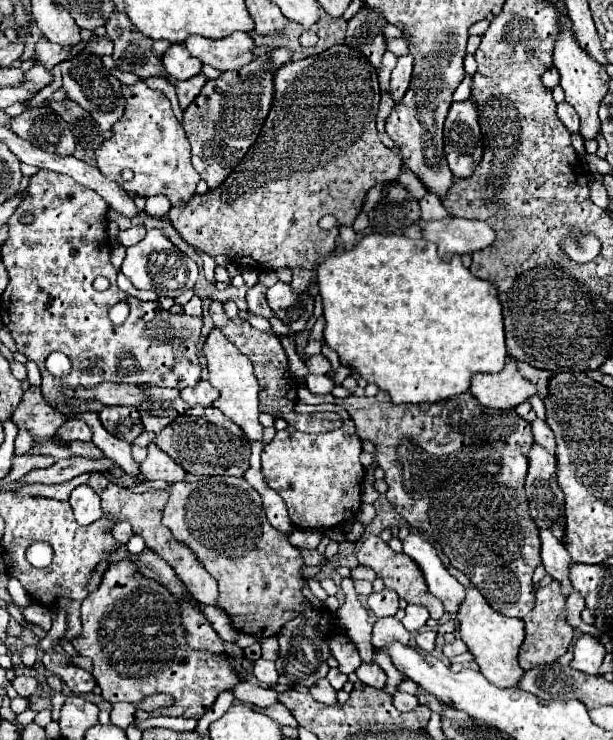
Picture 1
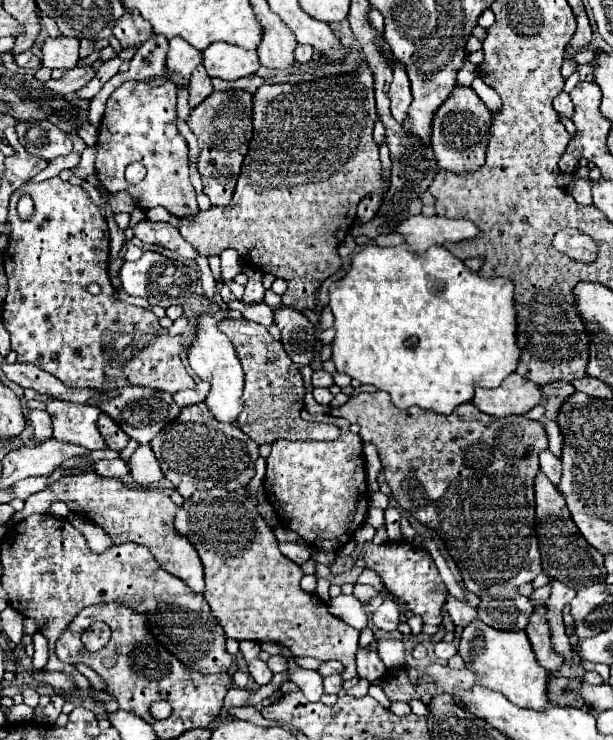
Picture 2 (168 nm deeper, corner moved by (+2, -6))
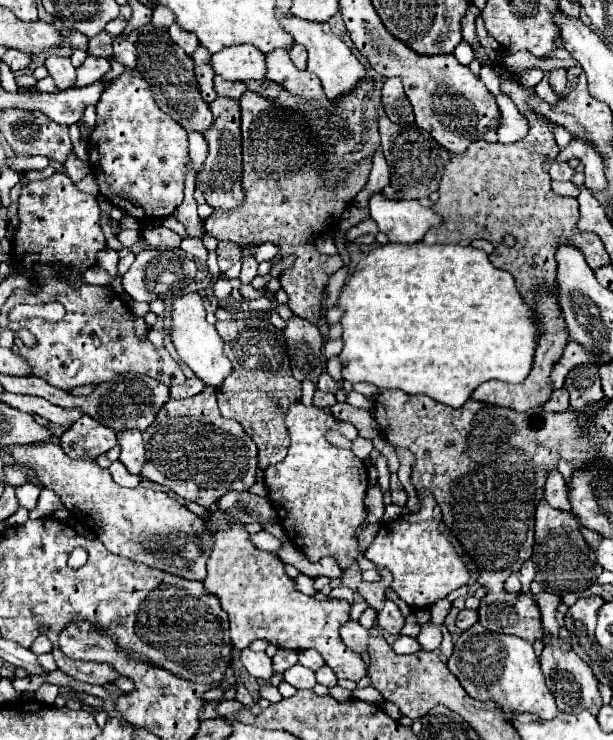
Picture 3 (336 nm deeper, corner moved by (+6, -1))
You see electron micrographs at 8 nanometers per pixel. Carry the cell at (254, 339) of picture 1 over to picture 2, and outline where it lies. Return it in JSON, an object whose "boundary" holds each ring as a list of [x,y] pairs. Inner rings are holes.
{"boundary":[[[244,318],[222,320],[218,328],[234,344],[238,360],[244,368],[244,410],[240,412],[236,426],[244,430],[258,446],[272,444],[276,440],[336,440],[340,436],[340,428],[336,426],[306,422],[300,418],[304,404],[302,374],[286,356],[280,340],[272,338],[264,326]]]}

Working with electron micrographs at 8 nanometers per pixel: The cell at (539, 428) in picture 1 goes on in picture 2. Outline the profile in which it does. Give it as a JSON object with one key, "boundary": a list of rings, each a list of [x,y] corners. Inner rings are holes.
{"boundary":[[[550,450],[540,452],[540,470],[548,476],[548,480],[550,480],[554,486],[558,486],[560,476],[562,476],[562,462],[560,462]]]}

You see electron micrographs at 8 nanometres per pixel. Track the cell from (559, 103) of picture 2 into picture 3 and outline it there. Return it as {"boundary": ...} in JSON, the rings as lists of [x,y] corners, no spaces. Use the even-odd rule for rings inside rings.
{"boundary":[[[556,69],[550,75],[550,87],[558,97],[564,97],[566,93],[566,69]]]}

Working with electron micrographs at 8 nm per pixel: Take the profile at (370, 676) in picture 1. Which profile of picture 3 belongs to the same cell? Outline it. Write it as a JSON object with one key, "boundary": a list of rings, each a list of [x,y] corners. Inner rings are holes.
{"boundary":[[[348,621],[342,629],[340,629],[340,637],[346,643],[346,647],[350,647],[352,651],[356,651],[358,655],[362,655],[364,651],[368,651],[368,641],[370,641],[370,633],[368,629],[364,629],[360,623]]]}

